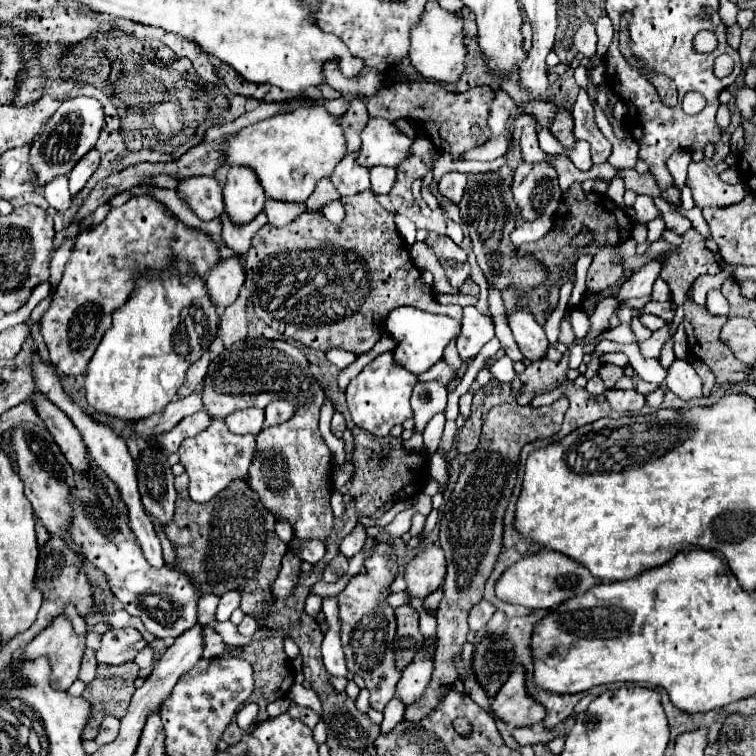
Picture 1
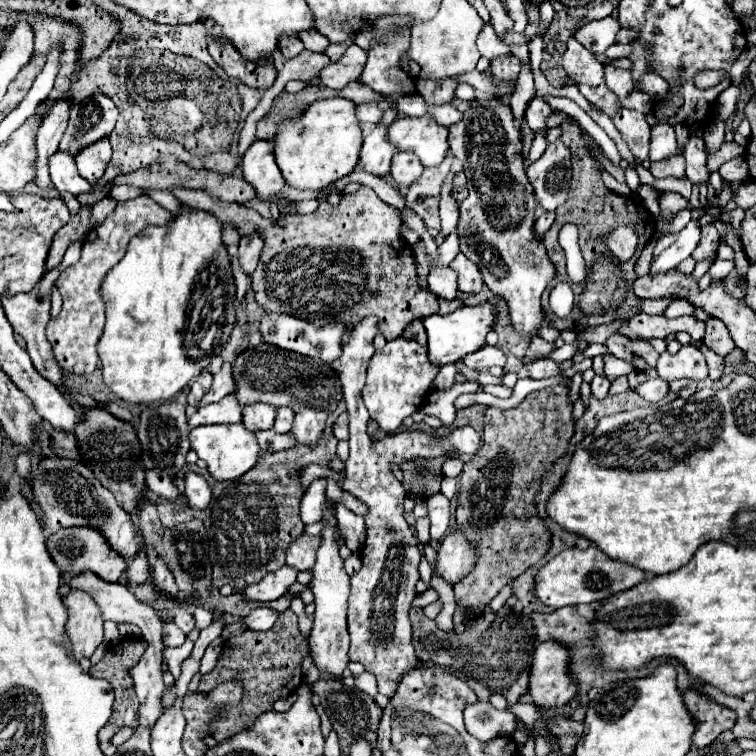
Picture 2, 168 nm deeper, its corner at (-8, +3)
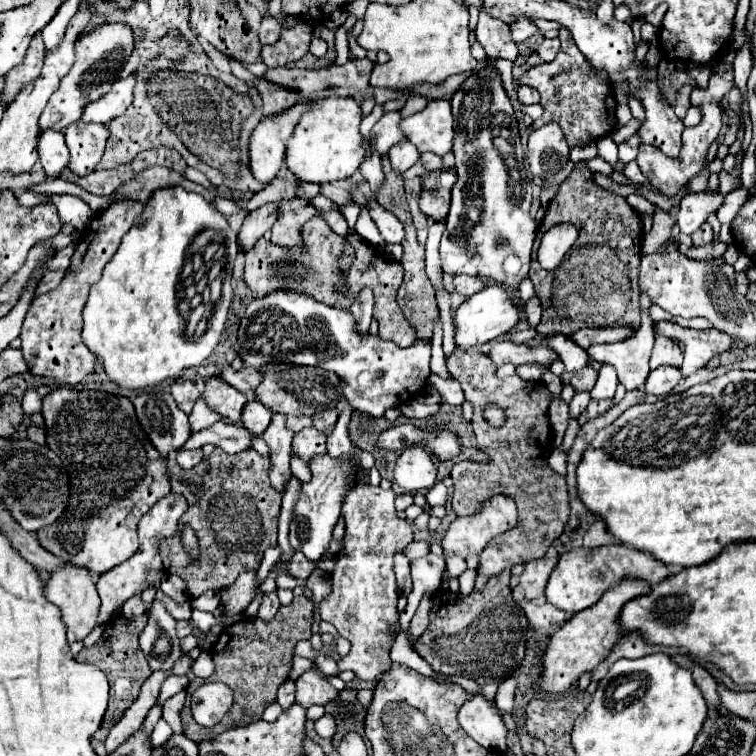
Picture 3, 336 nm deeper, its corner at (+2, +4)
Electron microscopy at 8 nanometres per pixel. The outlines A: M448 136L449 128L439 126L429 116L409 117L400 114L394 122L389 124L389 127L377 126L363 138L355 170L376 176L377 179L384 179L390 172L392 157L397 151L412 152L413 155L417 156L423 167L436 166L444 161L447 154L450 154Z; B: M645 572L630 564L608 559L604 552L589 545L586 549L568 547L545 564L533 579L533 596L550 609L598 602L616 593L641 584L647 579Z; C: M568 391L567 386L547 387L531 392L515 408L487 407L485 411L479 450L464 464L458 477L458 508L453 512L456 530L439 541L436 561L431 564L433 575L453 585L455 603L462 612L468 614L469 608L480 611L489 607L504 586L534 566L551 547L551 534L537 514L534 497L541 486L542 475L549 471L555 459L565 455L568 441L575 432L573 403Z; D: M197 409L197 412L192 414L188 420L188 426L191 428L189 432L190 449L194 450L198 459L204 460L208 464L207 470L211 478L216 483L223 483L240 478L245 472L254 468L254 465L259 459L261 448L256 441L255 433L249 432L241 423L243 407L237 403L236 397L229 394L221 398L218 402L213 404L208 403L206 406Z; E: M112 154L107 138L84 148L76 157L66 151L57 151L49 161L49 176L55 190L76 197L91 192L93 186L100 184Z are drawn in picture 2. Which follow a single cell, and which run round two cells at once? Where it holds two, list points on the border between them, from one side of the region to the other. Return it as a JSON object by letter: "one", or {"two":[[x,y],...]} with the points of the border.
{"A":{"two":[[387,127],[386,138],[397,150]]},"B":"one","C":{"two":[[455,531],[459,532],[472,547],[474,562],[467,574],[452,584]]},"D":{"two":[[240,423],[206,424],[191,429]]},"E":{"two":[[75,157],[74,162],[77,171],[93,185]]}}

